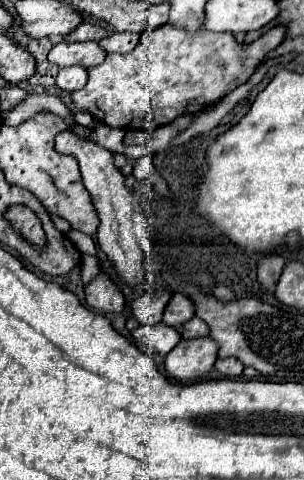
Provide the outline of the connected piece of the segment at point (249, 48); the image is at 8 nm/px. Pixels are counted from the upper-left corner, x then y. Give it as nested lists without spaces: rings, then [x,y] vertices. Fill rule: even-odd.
[[[165,24],[143,32],[133,52],[107,54],[101,66],[87,70],[87,84],[73,92],[71,100],[77,110],[89,112],[95,120],[111,128],[152,131],[153,120],[155,128],[159,128],[181,114],[197,114],[245,84],[261,60],[285,40],[285,34],[287,30],[283,26],[275,26],[255,42],[239,44],[229,32],[191,32]],[[223,74],[239,76],[223,80]]]

